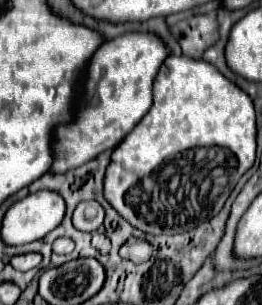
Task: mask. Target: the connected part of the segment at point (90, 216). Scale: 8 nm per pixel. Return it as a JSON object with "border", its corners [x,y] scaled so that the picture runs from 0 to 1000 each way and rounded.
{"border":[[[366,656],[309,662],[275,705],[275,734],[321,761],[374,754],[389,728],[397,728],[397,682]]]}

